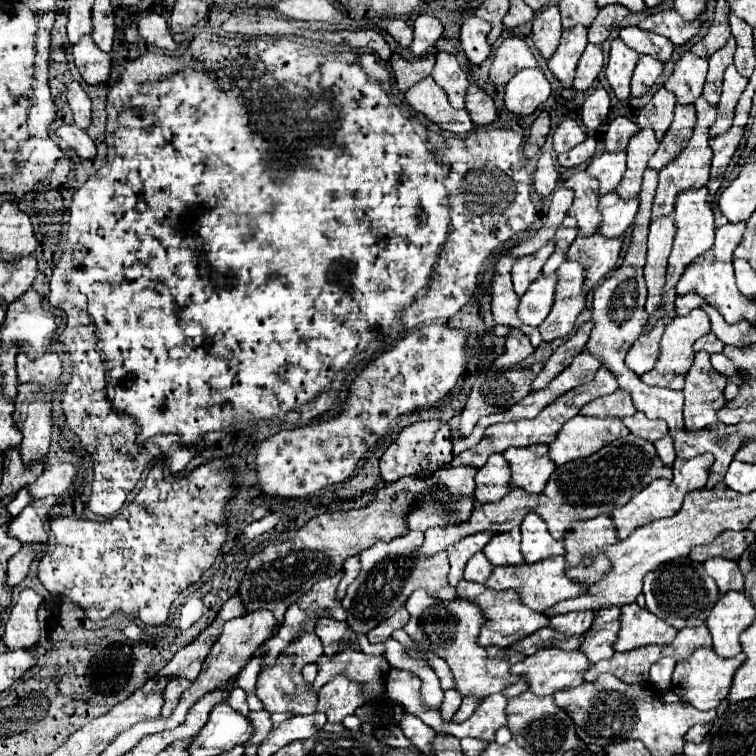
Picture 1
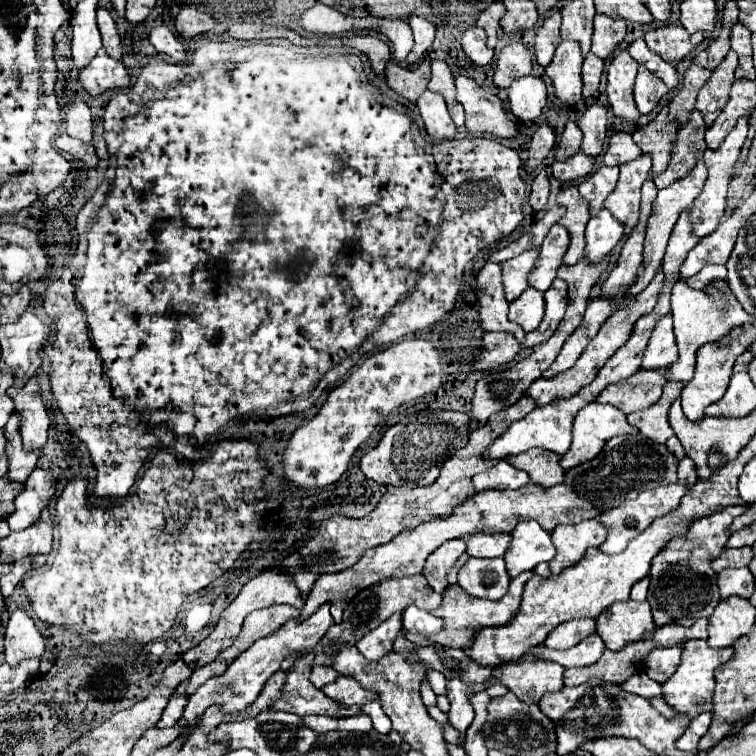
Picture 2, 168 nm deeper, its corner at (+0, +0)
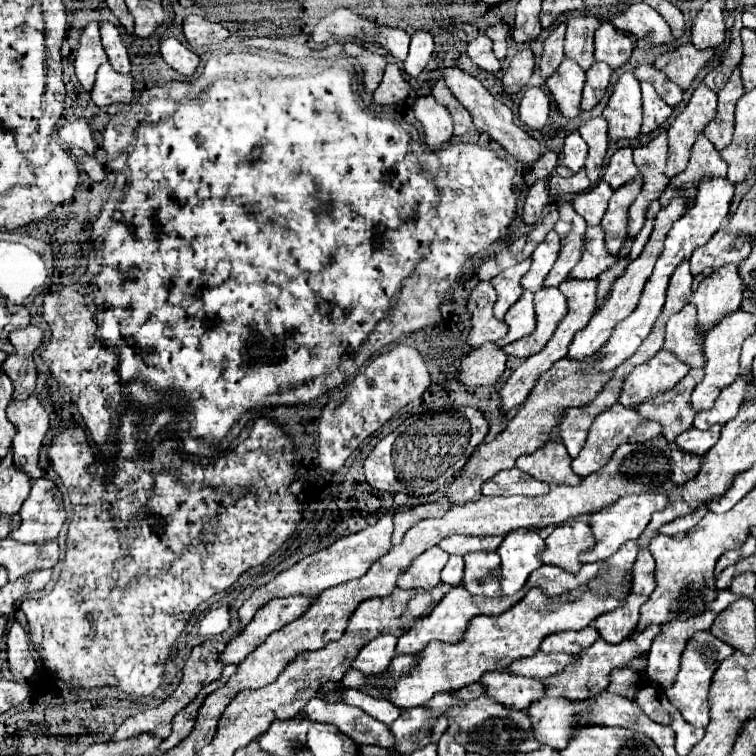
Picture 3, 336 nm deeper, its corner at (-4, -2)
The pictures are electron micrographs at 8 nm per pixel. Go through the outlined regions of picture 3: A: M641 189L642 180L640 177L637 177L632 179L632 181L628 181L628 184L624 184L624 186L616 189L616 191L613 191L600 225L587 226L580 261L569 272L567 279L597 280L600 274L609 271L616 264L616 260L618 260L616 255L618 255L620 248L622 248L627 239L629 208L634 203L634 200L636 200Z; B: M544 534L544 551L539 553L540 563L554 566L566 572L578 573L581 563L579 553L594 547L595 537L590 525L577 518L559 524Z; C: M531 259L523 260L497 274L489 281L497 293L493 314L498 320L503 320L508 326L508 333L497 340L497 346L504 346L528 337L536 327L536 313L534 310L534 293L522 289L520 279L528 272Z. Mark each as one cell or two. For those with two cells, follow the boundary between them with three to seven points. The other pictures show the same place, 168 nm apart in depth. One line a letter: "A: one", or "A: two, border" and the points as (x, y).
A: two, border (601, 225), (604, 234), (604, 246), (608, 252), (615, 255)
B: one
C: two, border (523, 289), (505, 312), (503, 319)

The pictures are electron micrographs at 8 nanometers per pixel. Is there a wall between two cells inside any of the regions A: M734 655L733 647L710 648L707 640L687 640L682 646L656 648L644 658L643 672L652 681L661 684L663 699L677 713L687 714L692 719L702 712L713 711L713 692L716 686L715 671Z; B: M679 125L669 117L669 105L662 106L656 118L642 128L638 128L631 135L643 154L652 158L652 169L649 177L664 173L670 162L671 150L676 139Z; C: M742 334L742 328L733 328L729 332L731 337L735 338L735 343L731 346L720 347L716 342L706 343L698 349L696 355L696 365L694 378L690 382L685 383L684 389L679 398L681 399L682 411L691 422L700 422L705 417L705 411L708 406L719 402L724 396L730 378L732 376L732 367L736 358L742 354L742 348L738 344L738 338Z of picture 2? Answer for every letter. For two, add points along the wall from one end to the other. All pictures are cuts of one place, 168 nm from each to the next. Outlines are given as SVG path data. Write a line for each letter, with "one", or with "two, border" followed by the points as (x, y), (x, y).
A: two, border (682, 646), (679, 664), (669, 678), (661, 685)
B: one
C: one

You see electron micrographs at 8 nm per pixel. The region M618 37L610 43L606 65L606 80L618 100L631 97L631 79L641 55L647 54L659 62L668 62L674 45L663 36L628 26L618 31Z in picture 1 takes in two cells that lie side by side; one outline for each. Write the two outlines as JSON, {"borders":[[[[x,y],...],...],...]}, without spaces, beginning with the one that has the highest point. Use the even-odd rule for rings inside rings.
{"borders":[[[[628,26],[618,31],[618,37],[621,41],[632,48],[632,51],[637,54],[652,56],[653,59],[659,62],[668,62],[674,52],[674,45],[663,36],[653,34],[652,32],[641,30],[637,26]]],[[[616,37],[610,45],[606,80],[616,98],[624,101],[631,97],[631,79],[641,55],[628,48],[620,37]]]]}

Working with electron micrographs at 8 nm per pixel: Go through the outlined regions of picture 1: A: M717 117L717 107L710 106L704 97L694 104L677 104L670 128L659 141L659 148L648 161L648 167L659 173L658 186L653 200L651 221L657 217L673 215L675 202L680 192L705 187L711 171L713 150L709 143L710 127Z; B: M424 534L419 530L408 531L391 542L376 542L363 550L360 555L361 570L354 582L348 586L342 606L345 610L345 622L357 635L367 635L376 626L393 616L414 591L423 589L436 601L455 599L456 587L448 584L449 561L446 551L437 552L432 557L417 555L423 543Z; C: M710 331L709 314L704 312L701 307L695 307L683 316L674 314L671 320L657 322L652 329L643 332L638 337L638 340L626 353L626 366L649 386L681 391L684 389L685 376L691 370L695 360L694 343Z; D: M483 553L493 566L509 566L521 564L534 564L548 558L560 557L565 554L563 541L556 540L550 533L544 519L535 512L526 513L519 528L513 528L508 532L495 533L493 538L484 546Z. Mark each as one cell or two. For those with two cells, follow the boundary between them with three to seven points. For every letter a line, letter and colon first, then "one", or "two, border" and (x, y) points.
A: two, border (694, 104), (696, 121), (691, 136), (681, 151), (658, 172)
B: one
C: two, border (666, 321), (659, 341), (659, 353), (655, 364), (639, 376)
D: two, border (520, 527), (519, 551), (525, 562)

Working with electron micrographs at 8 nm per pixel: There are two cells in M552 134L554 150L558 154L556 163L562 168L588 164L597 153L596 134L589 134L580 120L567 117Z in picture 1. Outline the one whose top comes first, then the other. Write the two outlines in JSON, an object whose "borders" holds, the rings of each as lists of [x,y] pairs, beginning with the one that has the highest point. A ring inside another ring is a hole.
{"borders":[[[[568,117],[555,128],[552,134],[556,154],[562,154],[567,150],[571,150],[571,148],[574,148],[577,144],[584,142],[589,135],[580,120]]],[[[589,134],[584,142],[577,144],[571,150],[567,150],[562,154],[558,154],[556,163],[562,168],[571,169],[578,168],[580,164],[588,164],[595,153],[597,153],[597,136]]]]}

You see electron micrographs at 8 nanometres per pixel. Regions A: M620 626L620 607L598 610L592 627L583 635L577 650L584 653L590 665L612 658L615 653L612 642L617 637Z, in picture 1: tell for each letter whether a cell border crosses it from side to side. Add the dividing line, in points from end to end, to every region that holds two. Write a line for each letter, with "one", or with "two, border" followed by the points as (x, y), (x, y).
A: one

